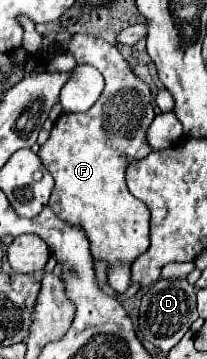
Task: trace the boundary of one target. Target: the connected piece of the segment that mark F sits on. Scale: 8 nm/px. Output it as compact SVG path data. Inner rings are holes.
M73 34L67 44L67 52L73 54L77 64L95 66L105 78L105 88L99 100L87 112L67 112L59 116L59 120L53 124L49 140L39 150L39 158L55 178L49 206L59 214L59 218L71 224L79 224L87 232L87 238L91 242L91 256L95 260L109 262L109 286L115 292L125 292L129 288L131 276L129 262L133 262L149 246L149 210L129 192L125 184L125 168L127 160L145 158L151 152L151 146L147 142L147 128L155 118L153 96L149 86L139 76L135 76L117 46L111 46L103 38L91 34Z

